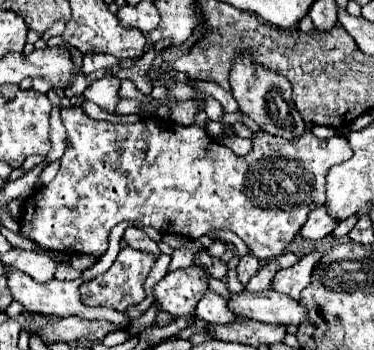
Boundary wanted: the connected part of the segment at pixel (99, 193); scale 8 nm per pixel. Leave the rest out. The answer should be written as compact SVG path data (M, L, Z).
M72 106L72 108L62 108L60 110L60 118L62 118L62 124L67 133L67 140L70 142L70 146L65 150L62 160L60 160L60 170L56 174L56 178L52 180L52 184L48 184L46 188L40 188L34 196L32 196L32 204L26 204L26 218L22 220L20 224L20 234L38 242L40 246L44 248L50 248L50 250L58 250L62 254L92 254L92 256L102 256L108 248L108 236L110 236L110 230L118 224L118 222L124 222L124 220L132 220L132 222L140 222L140 226L152 226L160 232L170 232L170 234L180 234L180 236L186 236L190 240L198 240L214 230L230 230L234 232L236 236L240 236L246 246L250 248L250 252L258 258L258 260L272 260L274 256L280 256L286 246L294 240L294 236L300 232L302 224L306 222L306 216L308 212L312 212L314 208L322 206L324 204L324 186L326 186L326 172L334 166L334 164L340 164L344 160L348 160L352 156L352 150L350 150L350 144L344 136L334 136L330 140L320 140L316 138L310 130L306 130L300 140L294 140L294 142L286 142L284 138L276 138L268 132L260 132L254 136L254 142L252 142L252 150L246 154L246 156L236 156L230 148L218 144L216 140L210 140L210 136L198 128L198 126L182 126L182 124L176 124L172 120L164 120L164 118L158 118L158 116L146 116L146 120L142 120L140 124L110 124L110 122L104 122L104 120L94 120L90 116L84 114L84 110L80 106Z

